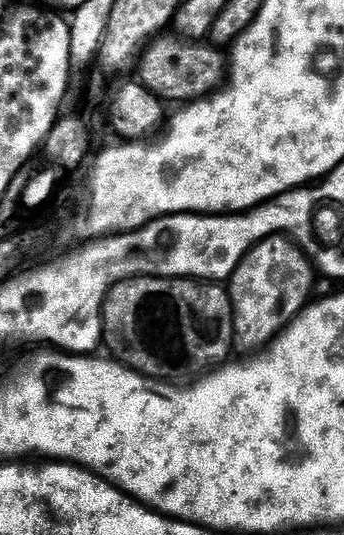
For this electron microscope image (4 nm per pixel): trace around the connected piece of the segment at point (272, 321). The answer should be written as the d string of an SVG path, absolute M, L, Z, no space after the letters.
M280 234L270 236L245 254L245 258L231 274L229 291L235 311L234 347L243 352L258 353L307 307L315 284L313 265L294 240Z

